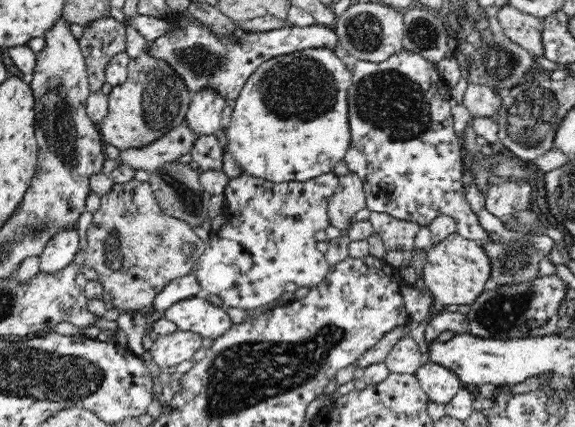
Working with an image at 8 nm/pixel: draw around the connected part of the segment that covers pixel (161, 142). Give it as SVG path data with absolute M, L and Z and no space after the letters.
M179 126L145 147L119 149L121 151L119 159L122 165L134 170L143 169L152 172L189 154L189 149L197 138L197 134L193 134L187 126Z

